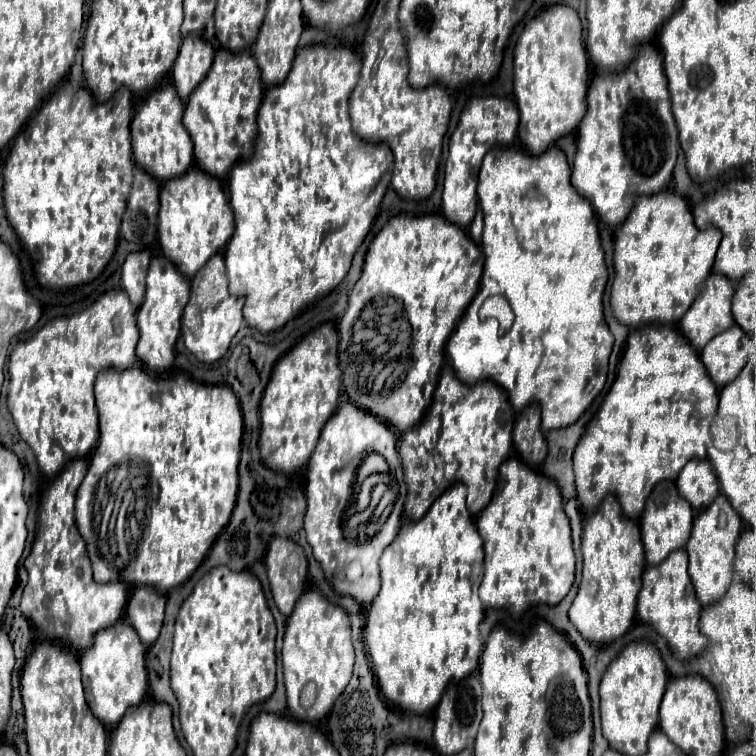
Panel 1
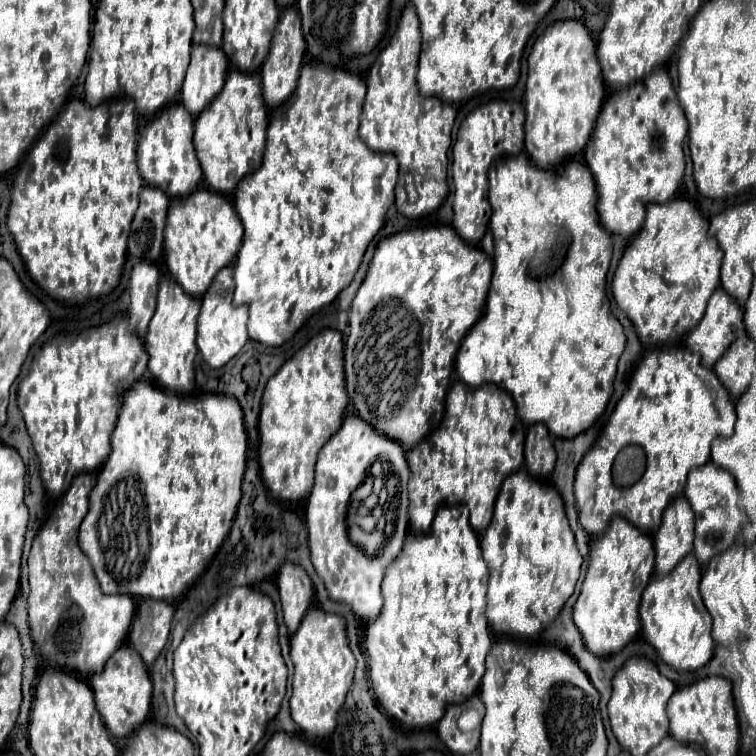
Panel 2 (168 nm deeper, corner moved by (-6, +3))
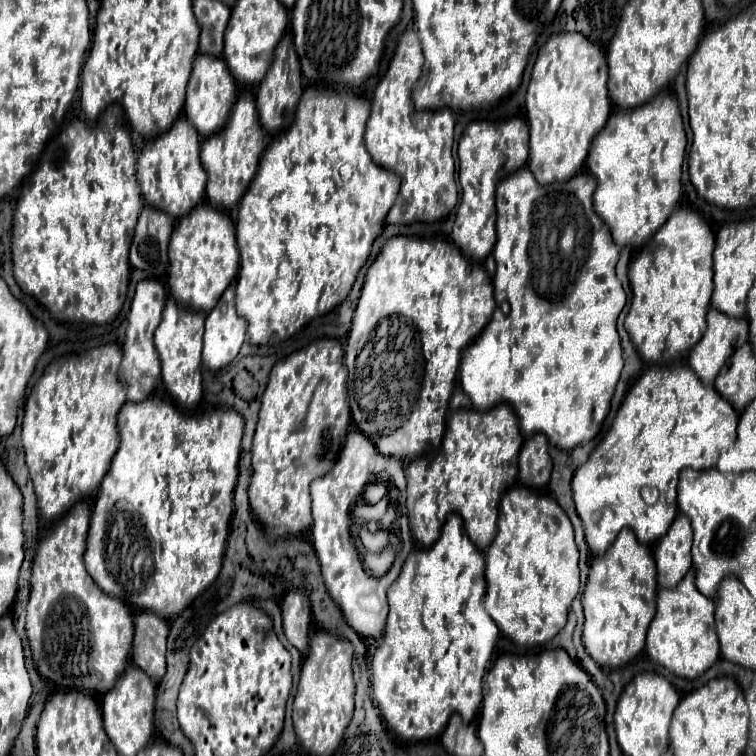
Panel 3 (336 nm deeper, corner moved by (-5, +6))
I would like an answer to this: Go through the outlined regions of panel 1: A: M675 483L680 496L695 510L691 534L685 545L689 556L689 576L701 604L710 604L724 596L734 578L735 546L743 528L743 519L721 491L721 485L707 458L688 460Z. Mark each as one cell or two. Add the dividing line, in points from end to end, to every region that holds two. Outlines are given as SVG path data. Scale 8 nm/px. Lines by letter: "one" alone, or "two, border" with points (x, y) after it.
A: two, border (721, 491), (710, 503), (695, 513)

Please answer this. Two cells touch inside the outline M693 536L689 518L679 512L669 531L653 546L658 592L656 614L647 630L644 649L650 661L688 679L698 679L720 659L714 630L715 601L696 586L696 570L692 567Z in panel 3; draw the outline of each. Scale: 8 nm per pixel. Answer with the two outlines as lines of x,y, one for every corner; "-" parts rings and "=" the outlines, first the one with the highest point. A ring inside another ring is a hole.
679,512
669,531
653,546
658,589
677,586
692,568
693,536
689,518
=
692,567
677,586
658,589
656,614
646,634
645,656
678,677
698,679
720,659
714,613
715,601
697,589
696,570

